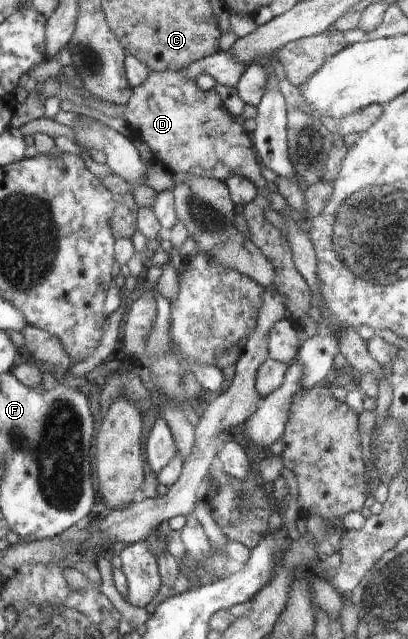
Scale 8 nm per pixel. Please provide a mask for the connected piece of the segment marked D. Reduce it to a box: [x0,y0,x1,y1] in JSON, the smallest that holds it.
[121,70,269,200]

